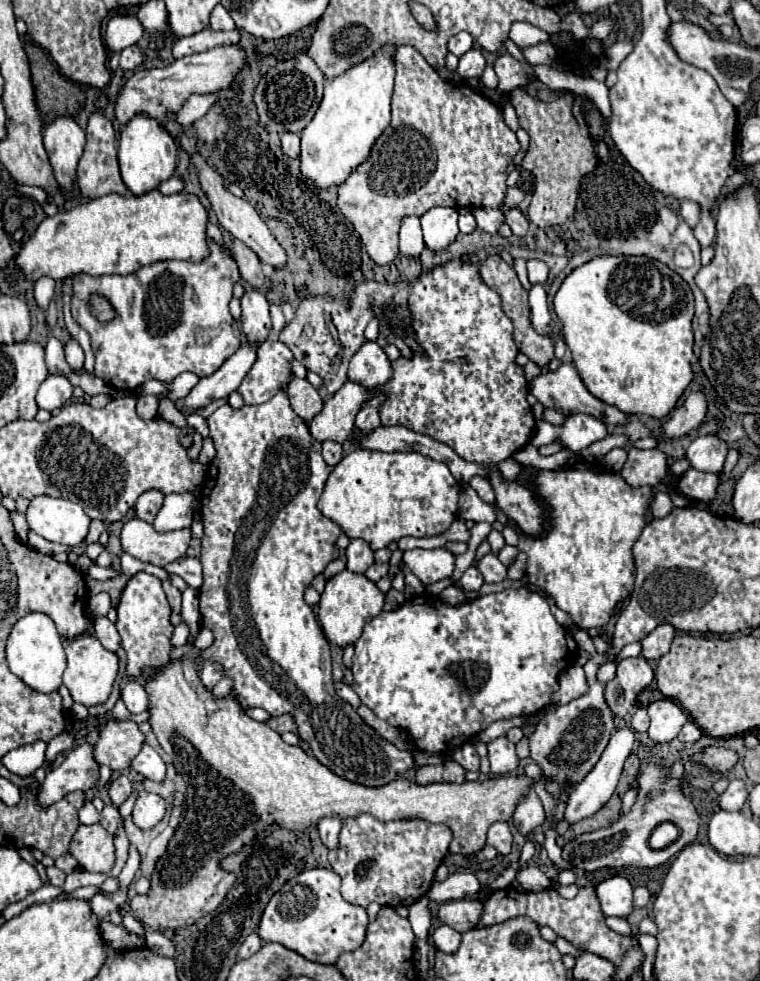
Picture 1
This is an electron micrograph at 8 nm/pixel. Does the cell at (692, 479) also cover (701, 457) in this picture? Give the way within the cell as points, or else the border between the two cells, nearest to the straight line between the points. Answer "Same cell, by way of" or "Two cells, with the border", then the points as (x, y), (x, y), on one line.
Two cells, with the border (691, 467), (693, 469), (697, 469), (697, 471), (704, 471), (707, 473), (718, 473), (722, 475)

